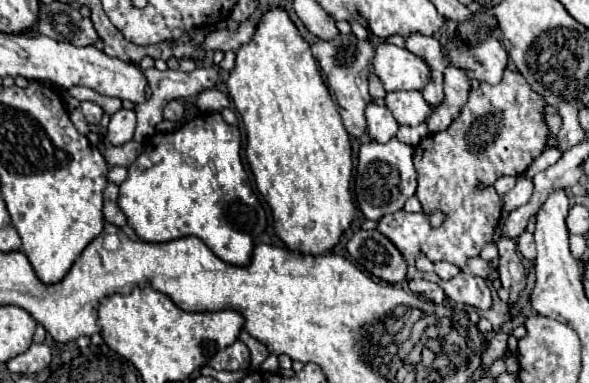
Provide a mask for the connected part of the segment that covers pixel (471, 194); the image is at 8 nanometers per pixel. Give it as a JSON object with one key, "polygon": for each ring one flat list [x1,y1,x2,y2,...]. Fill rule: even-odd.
{"polygon":[[506,70,504,78,500,84,490,86,490,84,480,84,476,90,470,90,468,102,466,106,462,106,460,116,442,132,430,134,426,136,418,148,414,150,414,166,418,170,418,190,416,196,422,204,424,210,442,210,446,214,446,222,440,228,432,228,426,220,424,214,386,214,386,218,378,220,378,230,400,250,400,254,404,256,406,264,408,264,408,274,406,278,424,278,430,282,436,282,450,300,472,306,476,310,488,310,492,306,492,296,490,296,490,288,488,282,484,278,476,278,472,274,466,274,466,262,468,258,480,256,480,250,484,244,490,244,494,240,494,230,502,218,502,198,496,194,494,190,494,182,500,176,518,176,522,174,530,162,534,158,538,158,548,142,548,126,544,122,544,110,546,102,542,96,538,96,530,84,524,80,524,76,520,72,512,72],[484,182,486,188,478,190,476,184],[424,252,432,262,452,262,456,264,462,274,450,278,450,280,440,280,436,272,420,272,414,262,416,262,416,254]]}

